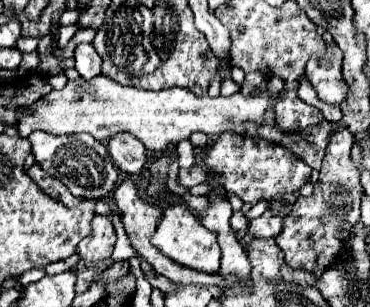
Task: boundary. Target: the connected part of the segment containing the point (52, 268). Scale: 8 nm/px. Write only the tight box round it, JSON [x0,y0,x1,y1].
[45,253,79,275]

